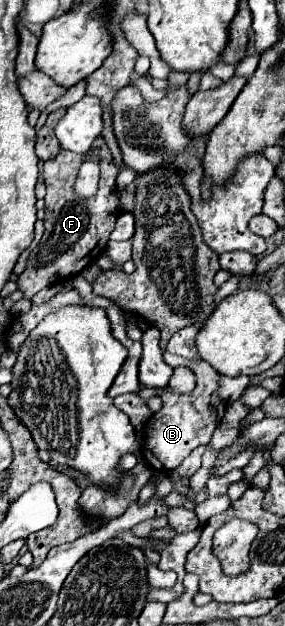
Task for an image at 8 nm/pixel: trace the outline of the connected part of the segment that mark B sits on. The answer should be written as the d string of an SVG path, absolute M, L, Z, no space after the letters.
M165 352L165 362L173 368L187 366L195 374L195 388L189 394L177 394L169 386L161 388L157 396L161 398L161 410L147 422L145 426L145 442L143 442L143 458L145 462L161 472L175 470L197 446L210 441L217 422L227 410L227 402L219 396L219 374L205 364L205 360L187 360L175 354Z

